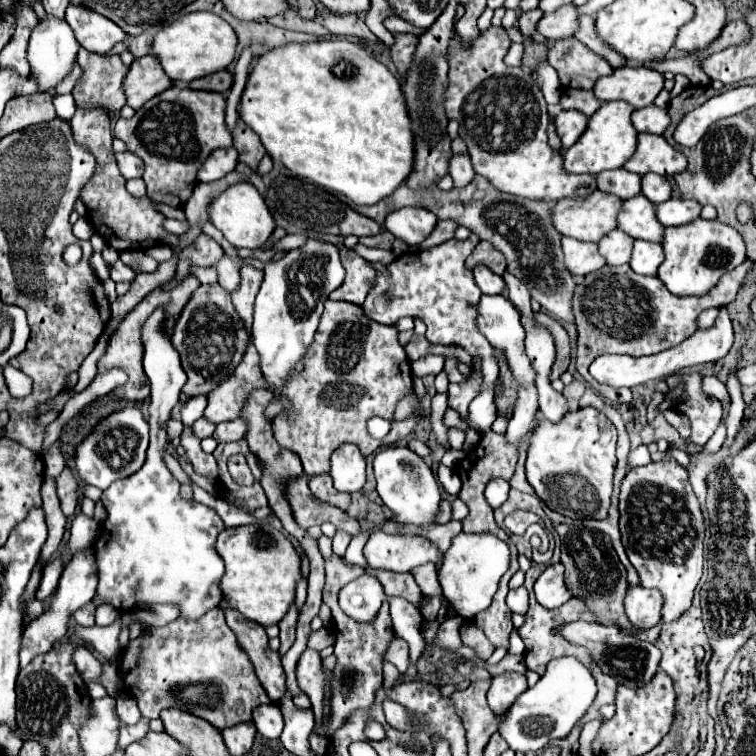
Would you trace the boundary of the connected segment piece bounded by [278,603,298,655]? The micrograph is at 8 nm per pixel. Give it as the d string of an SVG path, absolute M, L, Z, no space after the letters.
M292 603L292 607L286 613L286 617L282 617L282 621L278 623L278 627L280 627L280 641L282 641L280 655L284 655L292 647L292 643L294 643L296 619L298 619L298 607L296 607L296 603Z

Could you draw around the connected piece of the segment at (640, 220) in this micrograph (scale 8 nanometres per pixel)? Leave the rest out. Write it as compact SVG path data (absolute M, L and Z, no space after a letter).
M644 195L630 197L622 203L618 213L618 227L634 239L646 239L660 243L664 227L656 219L656 205L650 203Z

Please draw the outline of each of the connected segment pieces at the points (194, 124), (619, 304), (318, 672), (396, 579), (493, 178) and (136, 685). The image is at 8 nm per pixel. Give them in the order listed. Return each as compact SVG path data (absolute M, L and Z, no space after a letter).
M172 85L148 103L132 119L118 119L112 133L122 139L132 153L144 161L144 181L148 197L182 209L198 183L196 171L218 147L230 147L232 135L224 123L226 101L220 93L180 89Z
M746 259L744 265L736 267L732 273L726 273L720 283L702 297L678 297L672 295L658 277L644 277L632 273L630 265L598 269L576 279L576 293L572 297L572 313L578 329L578 347L576 347L576 369L578 373L606 399L616 403L628 403L632 399L630 389L614 389L600 385L590 373L590 363L604 353L626 353L632 357L654 355L664 349L670 349L696 331L696 317L710 307L720 307L736 299L736 293L752 267L754 261Z
M306 649L296 665L296 679L302 691L308 693L312 709L316 715L316 727L322 727L322 697L324 697L324 671L320 665L320 655L314 649Z
M364 567L364 571L382 583L386 595L404 597L414 607L420 605L422 593L410 573L392 573L392 571L380 571L380 569L372 569L372 567Z
M502 27L484 31L470 49L464 49L454 35L448 61L450 85L446 91L446 115L460 123L460 137L468 147L474 171L510 195L542 201L558 201L564 197L586 197L596 189L594 175L572 175L562 171L562 155L548 145L548 109L546 99L532 79L520 67L506 67L504 55L510 39Z
M220 607L210 609L198 621L184 621L184 617L164 625L164 627L146 627L140 637L130 639L120 655L120 683L124 691L136 697L142 717L158 719L164 709L184 709L196 717L210 721L216 729L224 731L228 727L251 721L253 710L261 704L270 704L262 683L256 679L254 667L248 655L238 647L234 633L226 625L224 611Z

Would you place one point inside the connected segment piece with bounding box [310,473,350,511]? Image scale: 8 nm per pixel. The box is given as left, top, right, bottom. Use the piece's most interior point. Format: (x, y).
(321, 485)

